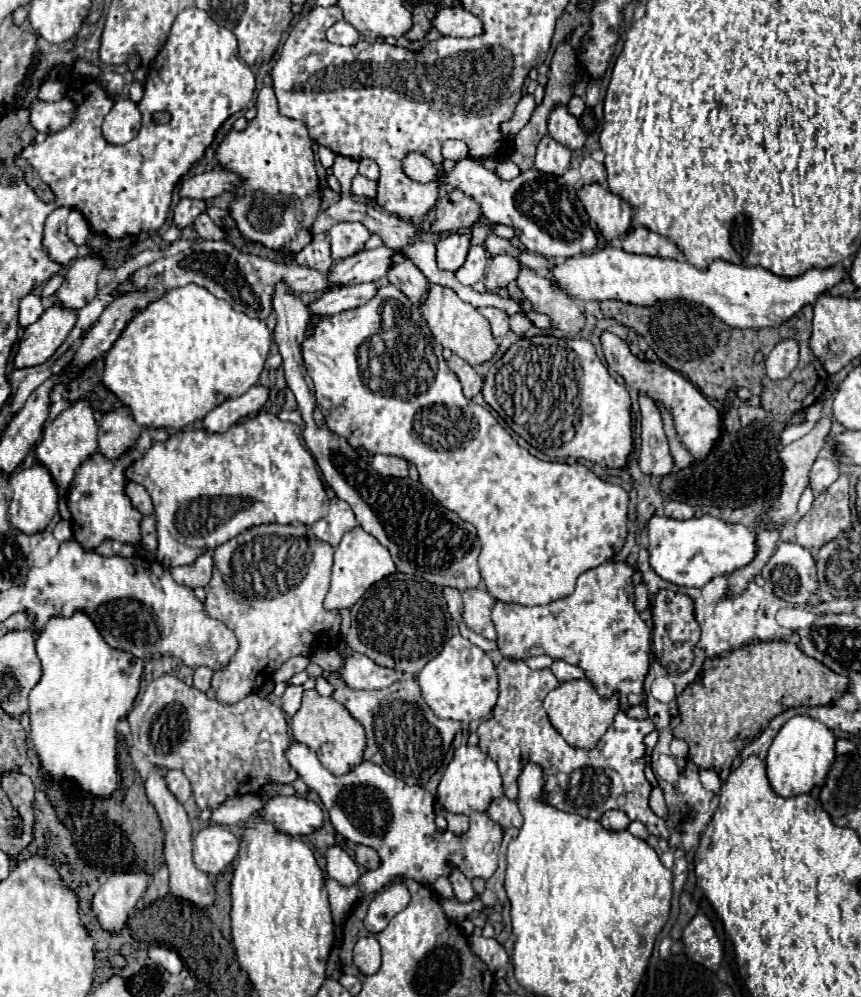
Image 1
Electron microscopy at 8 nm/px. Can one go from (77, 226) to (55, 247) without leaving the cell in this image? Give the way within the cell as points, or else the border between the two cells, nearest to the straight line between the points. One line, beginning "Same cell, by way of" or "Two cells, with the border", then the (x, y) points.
Two cells, with the border (71, 209), (67, 219), (67, 235), (78, 247)

